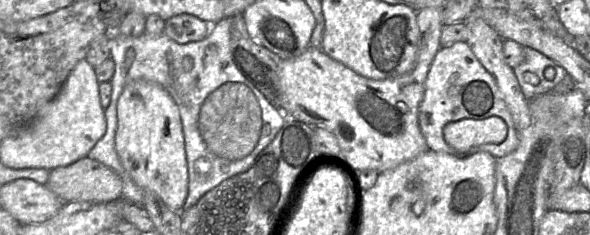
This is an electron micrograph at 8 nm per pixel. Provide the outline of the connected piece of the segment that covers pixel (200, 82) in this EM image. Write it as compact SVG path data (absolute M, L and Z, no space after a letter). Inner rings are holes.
M224 18L212 25L209 34L203 40L184 44L177 43L165 33L150 35L144 32L138 37L128 37L111 32L109 41L110 57L115 63L115 71L111 79L111 101L105 109L107 129L104 136L90 150L87 157L105 164L119 175L123 186L122 198L128 202L144 207L144 190L132 180L124 169L115 147L117 103L124 87L130 82L146 80L157 83L167 90L178 106L188 164L188 195L181 211L194 206L203 195L223 181L247 171L256 157L273 141L282 128L285 112L278 110L265 98L242 73L233 59L230 46L231 22L230 18ZM185 57L190 57L193 60L190 70L185 70L183 66Z

